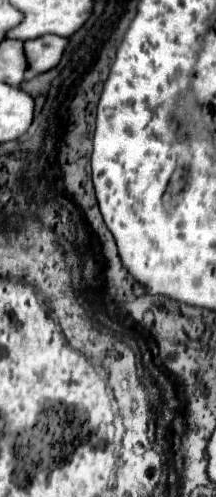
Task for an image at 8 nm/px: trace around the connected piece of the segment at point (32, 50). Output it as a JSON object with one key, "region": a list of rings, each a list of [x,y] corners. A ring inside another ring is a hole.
{"region":[[[41,36],[39,40],[23,42],[27,68],[37,74],[47,72],[59,62],[59,56],[63,54],[63,44],[67,44],[67,40],[61,36]]]}

